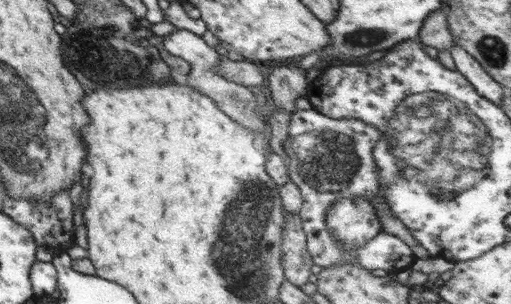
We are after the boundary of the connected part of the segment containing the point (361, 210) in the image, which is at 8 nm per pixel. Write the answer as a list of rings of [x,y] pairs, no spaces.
[[[364,196],[342,197],[326,210],[326,227],[340,248],[360,250],[383,229],[380,216]]]

